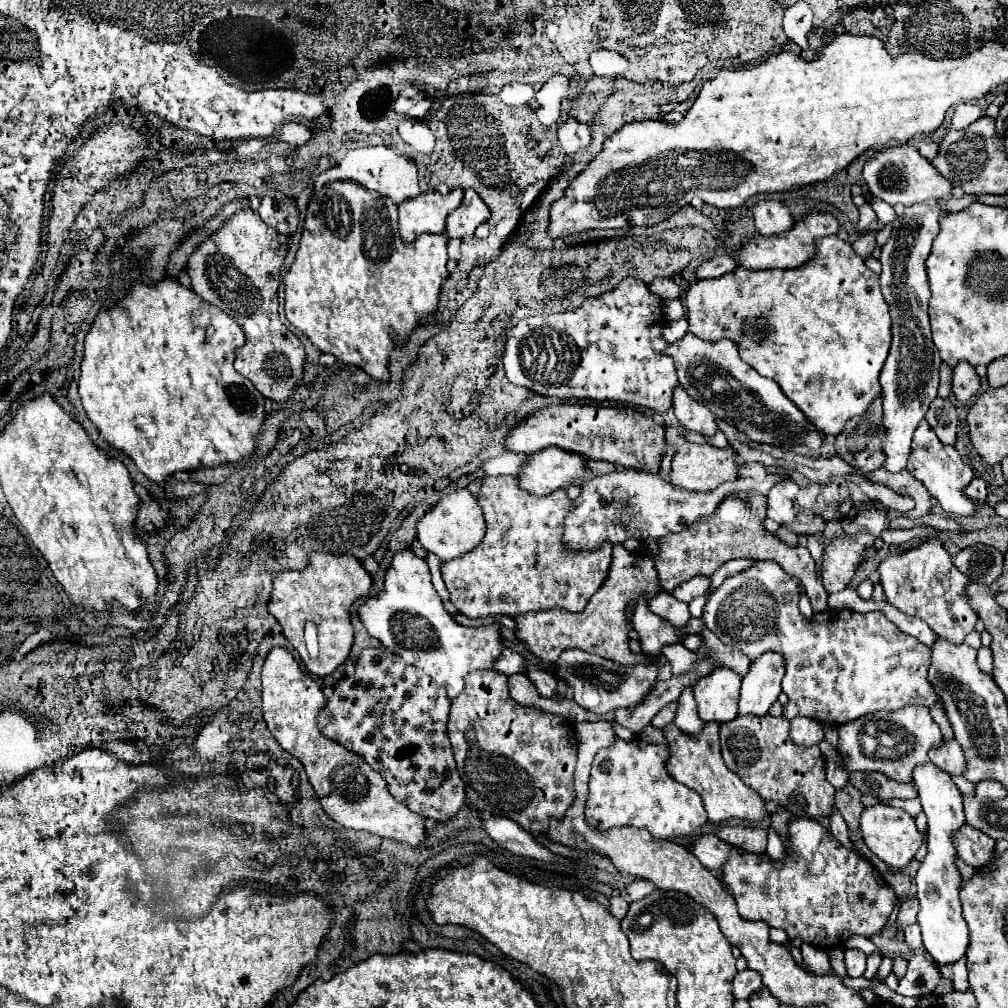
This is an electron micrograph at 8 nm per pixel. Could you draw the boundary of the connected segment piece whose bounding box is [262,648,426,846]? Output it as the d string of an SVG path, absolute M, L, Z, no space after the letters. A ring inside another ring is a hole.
M272 648L262 666L262 714L268 730L278 744L298 758L308 774L310 784L324 808L324 812L344 828L374 832L382 838L420 846L424 842L424 818L400 804L386 788L382 776L372 772L360 756L332 744L332 740L320 736L316 728L316 716L324 708L326 698L320 686L302 672L298 660L286 648Z

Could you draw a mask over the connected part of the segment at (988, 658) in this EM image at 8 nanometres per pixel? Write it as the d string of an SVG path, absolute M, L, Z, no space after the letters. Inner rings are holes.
M982 646L982 648L978 650L976 660L978 660L978 668L980 668L982 672L992 674L992 652L990 652L990 648L984 648L984 646Z

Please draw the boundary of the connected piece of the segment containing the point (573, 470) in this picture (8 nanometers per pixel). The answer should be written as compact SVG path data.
M546 448L536 456L528 456L518 472L518 486L536 496L546 496L582 478L584 470L584 458L562 452L562 448Z

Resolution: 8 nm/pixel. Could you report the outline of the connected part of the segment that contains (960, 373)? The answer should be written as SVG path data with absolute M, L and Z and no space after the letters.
M962 360L962 362L956 364L952 392L956 394L956 398L960 402L968 402L978 392L980 385L981 379L974 366L970 366L966 360Z

